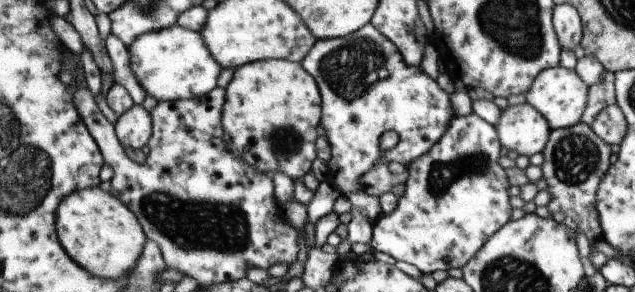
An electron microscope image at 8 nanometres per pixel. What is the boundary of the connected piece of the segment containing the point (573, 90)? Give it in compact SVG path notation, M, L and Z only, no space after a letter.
M559 65L548 68L537 76L533 86L526 92L526 102L534 105L543 116L547 116L547 120L551 120L551 130L569 128L581 121L589 90L575 70L567 70Z

